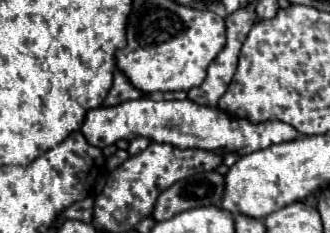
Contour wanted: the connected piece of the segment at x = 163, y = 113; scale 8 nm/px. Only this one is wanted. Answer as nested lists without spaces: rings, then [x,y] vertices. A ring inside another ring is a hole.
[[[137,99],[119,103],[117,107],[97,107],[87,111],[83,119],[83,137],[87,143],[95,147],[107,147],[113,145],[119,139],[135,139],[135,137],[147,137],[157,143],[171,143],[179,149],[199,147],[207,151],[237,151],[241,155],[253,153],[259,149],[265,149],[273,143],[283,143],[297,139],[299,133],[281,121],[265,121],[259,125],[251,125],[245,119],[231,119],[221,109],[211,109],[197,105],[189,99],[185,101],[155,101],[155,99]]]

